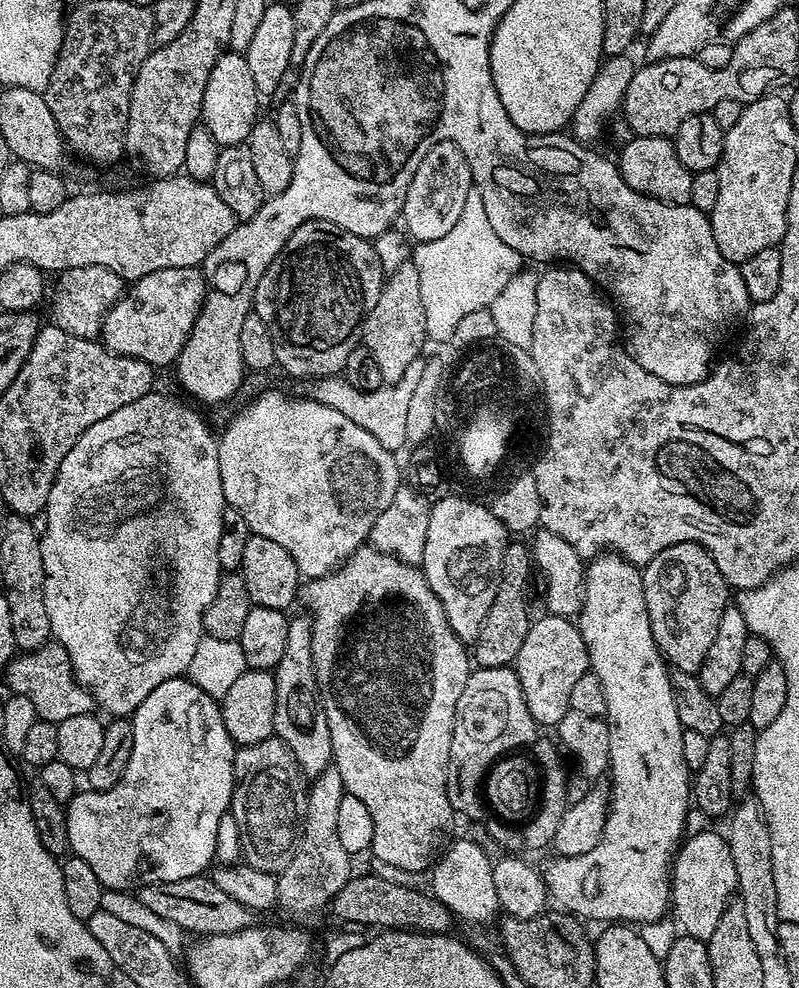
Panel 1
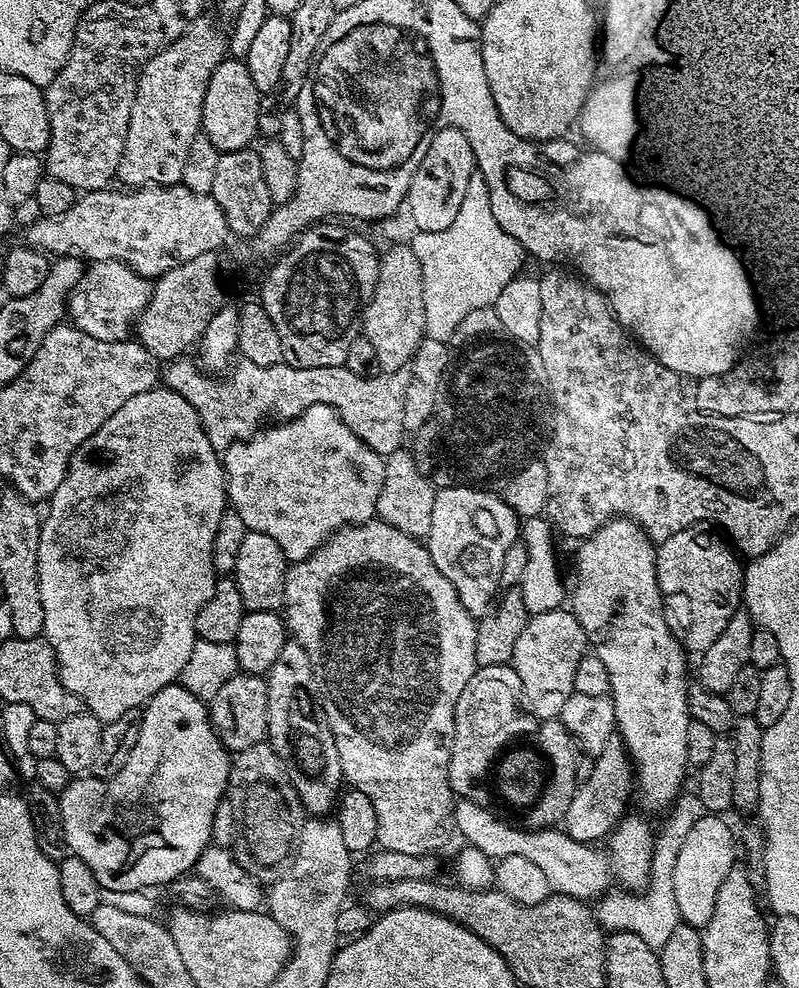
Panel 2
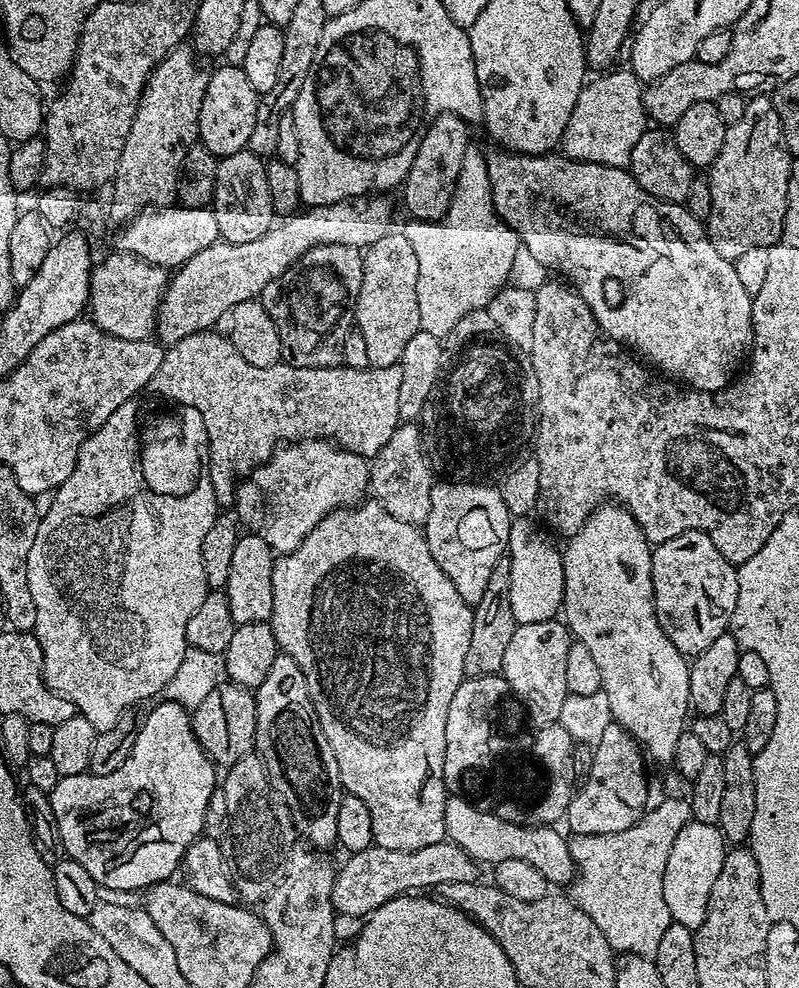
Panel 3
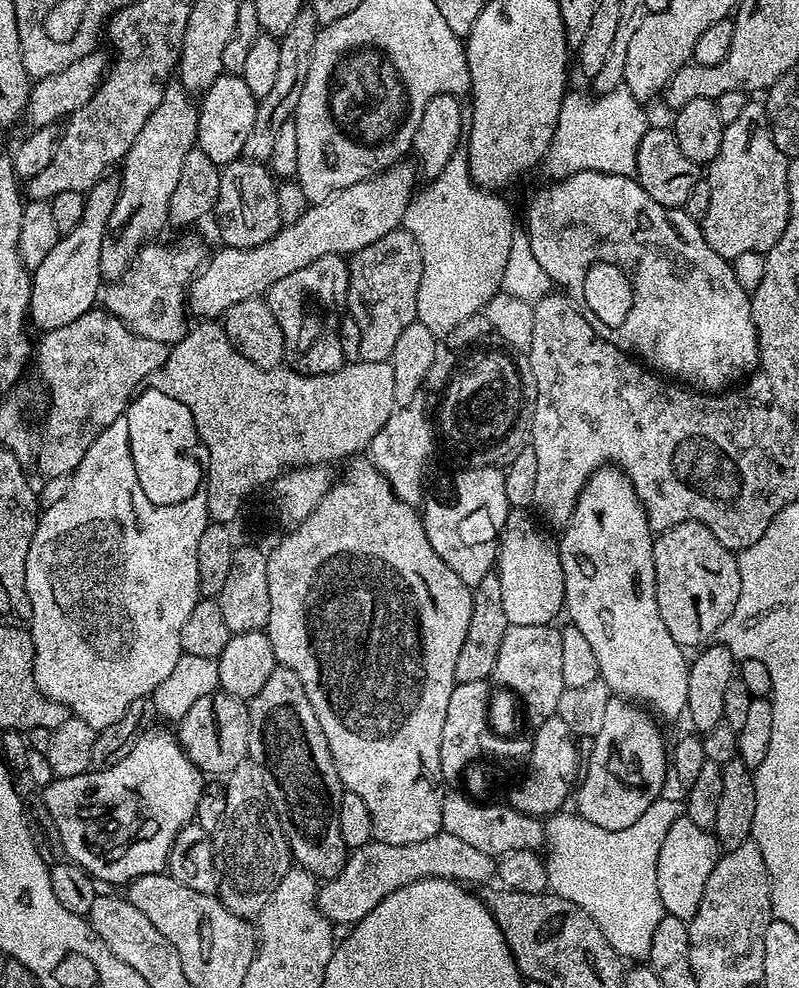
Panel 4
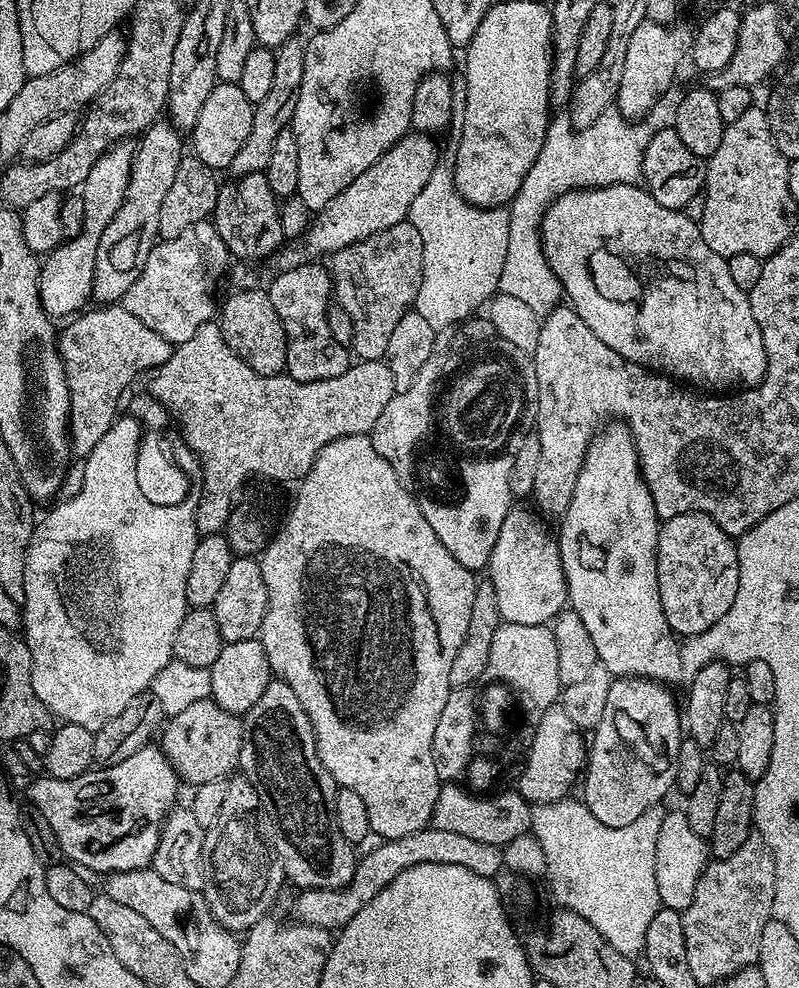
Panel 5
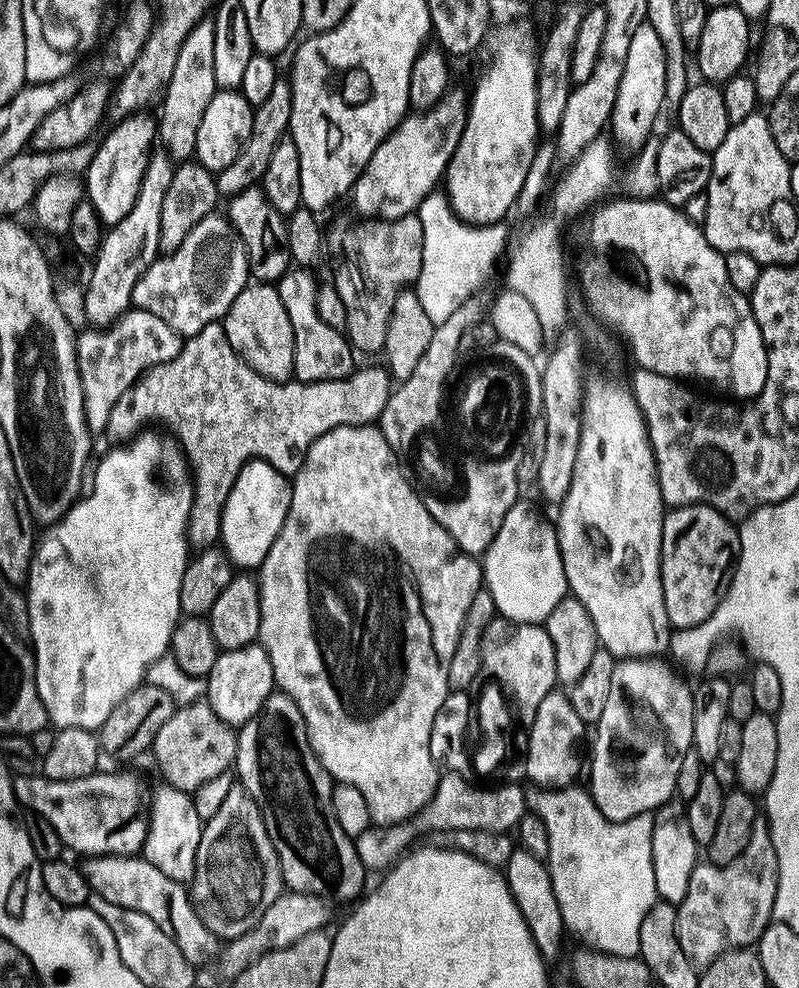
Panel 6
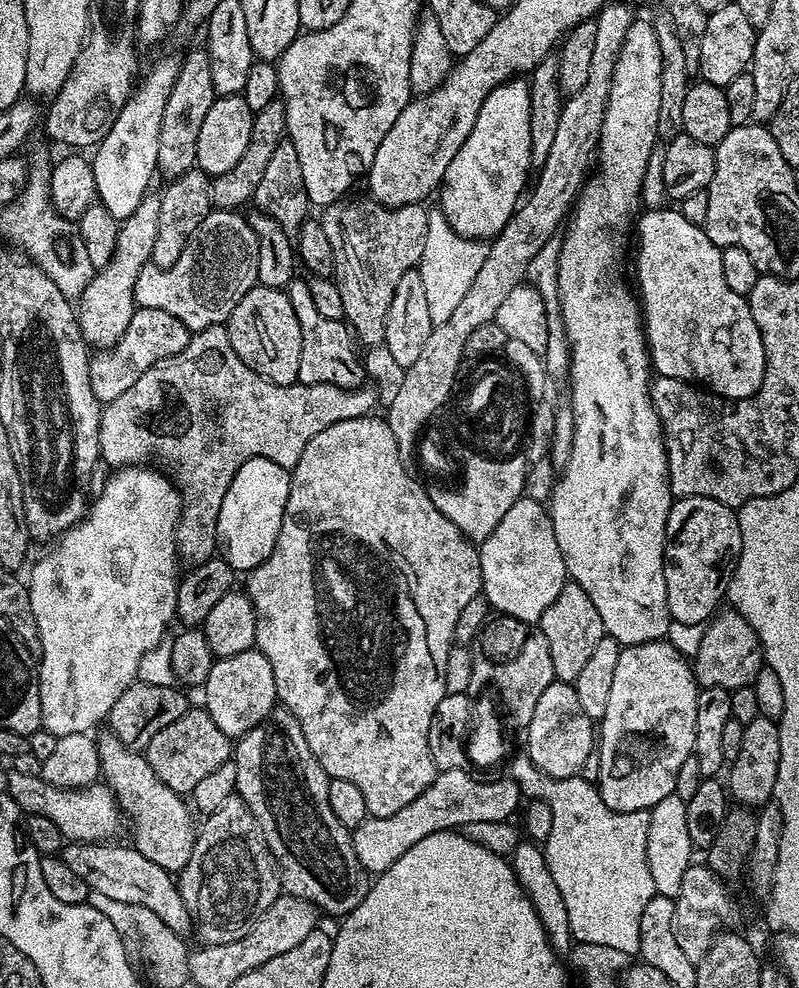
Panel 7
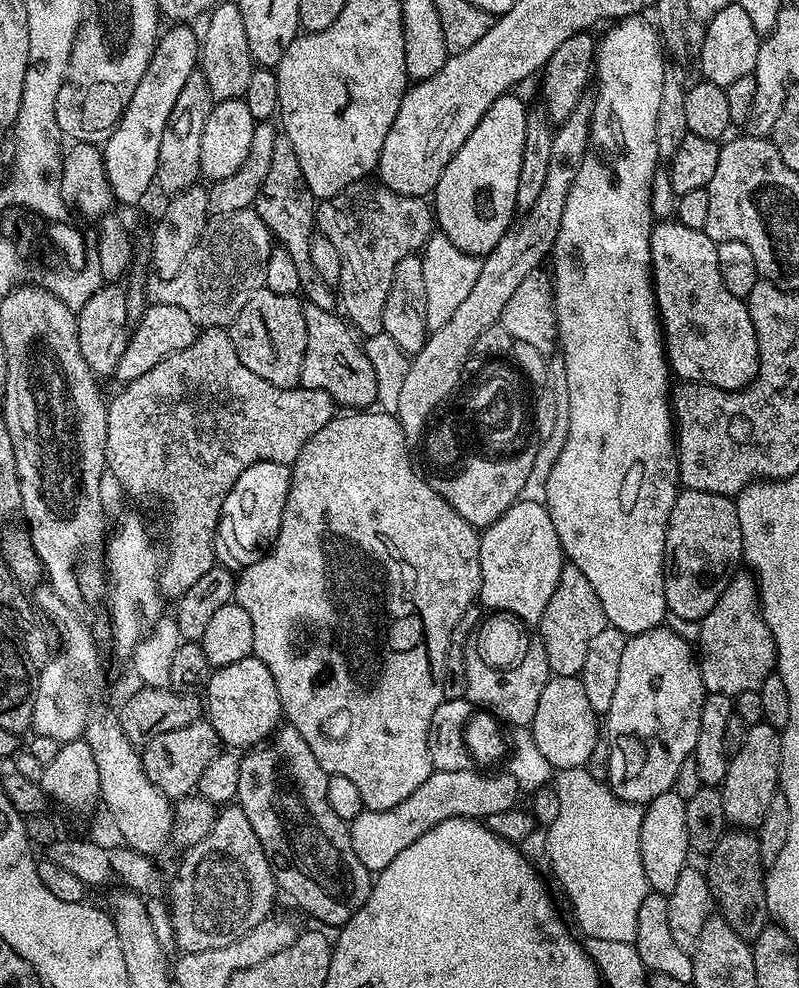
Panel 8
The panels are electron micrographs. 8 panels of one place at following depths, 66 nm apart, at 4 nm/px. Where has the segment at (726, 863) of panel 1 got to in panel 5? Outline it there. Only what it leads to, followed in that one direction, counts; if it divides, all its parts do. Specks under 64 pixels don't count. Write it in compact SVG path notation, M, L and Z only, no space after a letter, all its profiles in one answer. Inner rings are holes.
M682 810L665 811L662 831L658 834L658 850L654 850L654 878L658 882L661 905L675 912L683 913L684 909L690 906L690 902L694 902L694 890L708 863L710 863L709 841L705 837L694 834L694 830L690 826L690 818L686 818L686 814Z

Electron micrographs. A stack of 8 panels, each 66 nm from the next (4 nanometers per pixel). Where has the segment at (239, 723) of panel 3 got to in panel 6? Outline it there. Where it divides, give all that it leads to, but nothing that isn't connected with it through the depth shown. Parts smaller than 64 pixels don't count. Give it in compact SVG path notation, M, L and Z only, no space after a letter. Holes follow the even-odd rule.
M206 702L186 704L177 707L176 712L166 718L162 730L158 730L154 738L150 756L156 759L156 768L164 775L161 776L163 783L191 794L202 786L202 782L210 782L210 778L235 765L237 735L237 729L214 714Z

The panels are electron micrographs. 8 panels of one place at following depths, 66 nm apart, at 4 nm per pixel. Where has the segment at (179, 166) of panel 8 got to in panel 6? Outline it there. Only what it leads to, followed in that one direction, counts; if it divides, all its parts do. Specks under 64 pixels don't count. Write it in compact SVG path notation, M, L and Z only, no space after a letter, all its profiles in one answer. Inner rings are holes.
M205 18L186 34L186 42L178 50L174 74L170 74L158 104L158 140L163 151L176 162L188 162L195 157L198 125L206 114L206 106L210 106L210 98L218 91L214 78L214 24L212 18Z

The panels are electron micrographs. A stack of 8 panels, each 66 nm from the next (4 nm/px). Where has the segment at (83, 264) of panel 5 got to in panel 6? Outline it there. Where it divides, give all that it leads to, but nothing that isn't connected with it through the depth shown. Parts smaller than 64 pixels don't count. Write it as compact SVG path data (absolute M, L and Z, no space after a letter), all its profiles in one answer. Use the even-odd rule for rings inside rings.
M147 111L133 112L131 116L125 116L124 119L113 123L112 129L108 133L103 133L104 141L96 144L96 153L90 162L86 173L86 198L94 206L101 224L111 226L122 222L126 214L130 214L134 202L138 198L138 190L142 186L142 174L146 174L148 159L152 157L154 145L158 140L158 120L155 115Z

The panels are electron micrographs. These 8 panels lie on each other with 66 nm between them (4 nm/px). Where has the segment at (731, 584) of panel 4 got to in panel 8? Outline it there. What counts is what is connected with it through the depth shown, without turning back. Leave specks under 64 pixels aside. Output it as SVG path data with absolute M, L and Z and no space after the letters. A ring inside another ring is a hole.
M684 488L670 510L664 547L664 597L672 616L703 620L731 582L744 554L733 497Z

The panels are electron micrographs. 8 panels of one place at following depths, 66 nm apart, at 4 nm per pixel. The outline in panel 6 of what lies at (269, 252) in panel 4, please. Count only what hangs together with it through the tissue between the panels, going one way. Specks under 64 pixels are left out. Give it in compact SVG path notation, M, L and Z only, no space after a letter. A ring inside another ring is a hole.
M449 90L433 108L413 111L405 116L397 128L393 128L387 138L374 150L374 158L362 170L356 179L356 185L351 190L350 201L364 218L377 220L397 220L403 216L413 215L431 192L437 191L438 185L443 181L444 171L448 168L450 158L462 138L462 130L466 126L468 117L469 97L456 90Z

